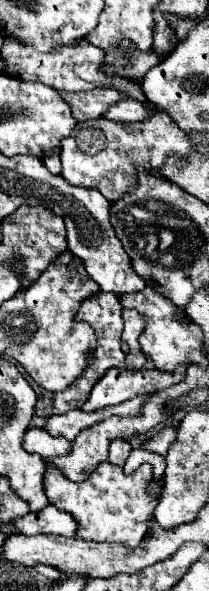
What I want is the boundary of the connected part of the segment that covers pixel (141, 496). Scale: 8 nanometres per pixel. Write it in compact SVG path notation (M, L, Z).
M102 463L98 469L82 483L66 481L58 473L58 469L46 469L44 473L44 489L48 503L62 509L70 511L70 515L78 523L76 537L96 541L96 543L120 543L128 545L130 549L136 549L140 541L146 537L150 529L150 519L154 517L154 509L158 501L146 493L146 483L152 477L152 465L146 463L142 465L136 473L124 475L122 467L116 467L112 463Z

